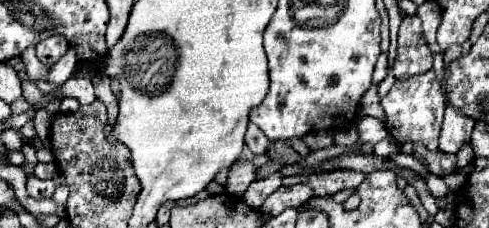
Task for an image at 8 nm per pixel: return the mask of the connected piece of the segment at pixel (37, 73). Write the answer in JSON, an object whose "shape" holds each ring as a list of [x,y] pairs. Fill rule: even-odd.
{"shape":[[[29,47],[21,53],[21,59],[25,63],[25,73],[29,75],[31,81],[37,81],[37,79],[47,79],[47,73],[49,73],[49,67],[45,67],[37,55],[35,55],[35,49]]]}

